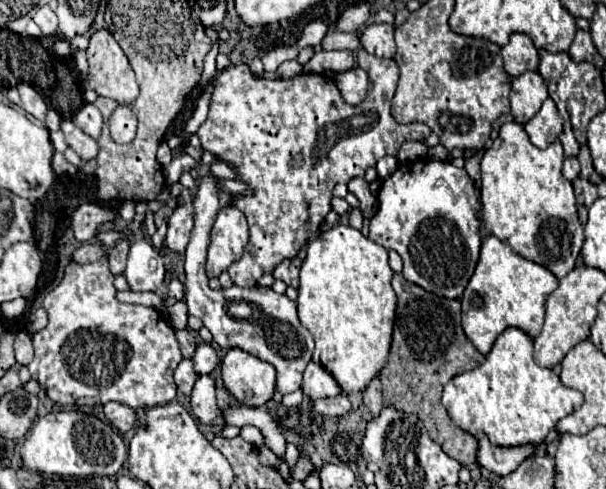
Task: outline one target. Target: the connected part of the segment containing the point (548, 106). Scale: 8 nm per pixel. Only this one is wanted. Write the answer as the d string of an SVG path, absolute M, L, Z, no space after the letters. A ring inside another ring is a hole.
M550 97L542 103L540 111L524 123L524 131L528 133L530 143L538 149L544 149L558 141L558 135L562 131L562 117Z

